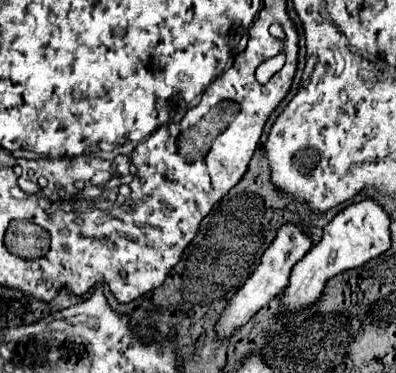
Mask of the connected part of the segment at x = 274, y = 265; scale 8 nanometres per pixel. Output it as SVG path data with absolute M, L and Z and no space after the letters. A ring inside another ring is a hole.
M285 222L285 224L279 228L277 238L273 240L273 244L265 250L265 254L263 254L259 266L255 268L253 276L239 288L239 292L231 298L227 310L221 314L221 318L219 318L219 322L217 322L217 334L219 334L221 338L231 336L231 334L233 334L239 326L243 326L259 308L263 308L275 294L279 294L279 292L289 284L289 274L291 274L293 266L309 252L311 244L313 244L313 242L311 242L309 234L307 234L303 228L299 228L299 226L293 224L293 222Z

